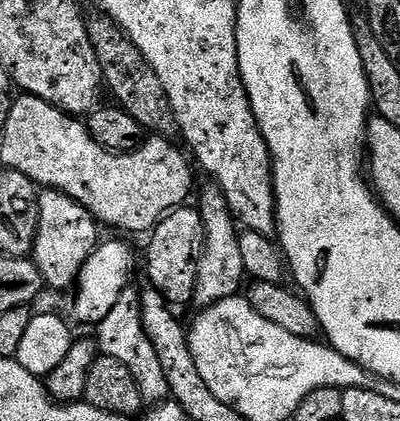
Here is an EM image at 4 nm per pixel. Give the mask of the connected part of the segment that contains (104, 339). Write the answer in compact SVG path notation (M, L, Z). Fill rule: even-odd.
M131 285L120 293L120 301L112 305L112 313L104 317L104 321L97 324L96 342L99 352L108 357L116 357L136 377L136 385L140 385L140 393L147 404L157 405L165 403L171 398L168 377L164 377L164 365L160 365L160 357L156 357L156 349L149 340L142 320L142 301L139 288Z

